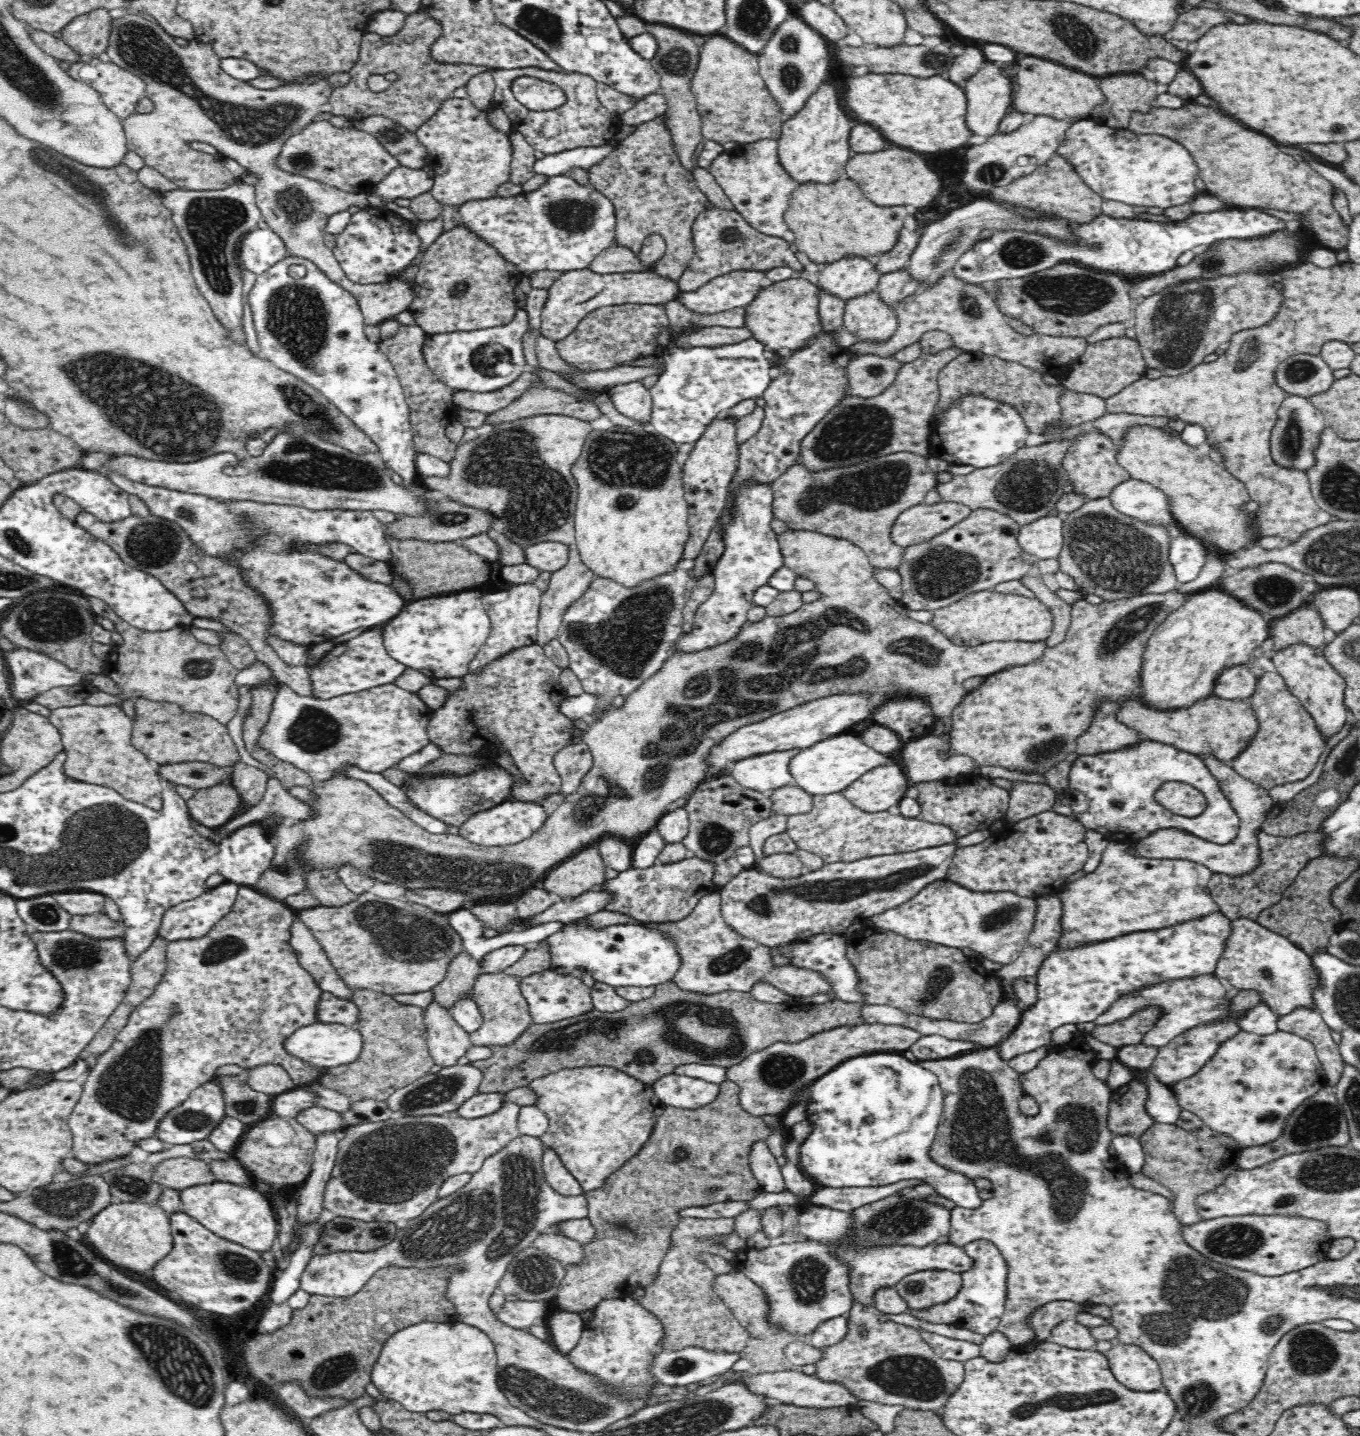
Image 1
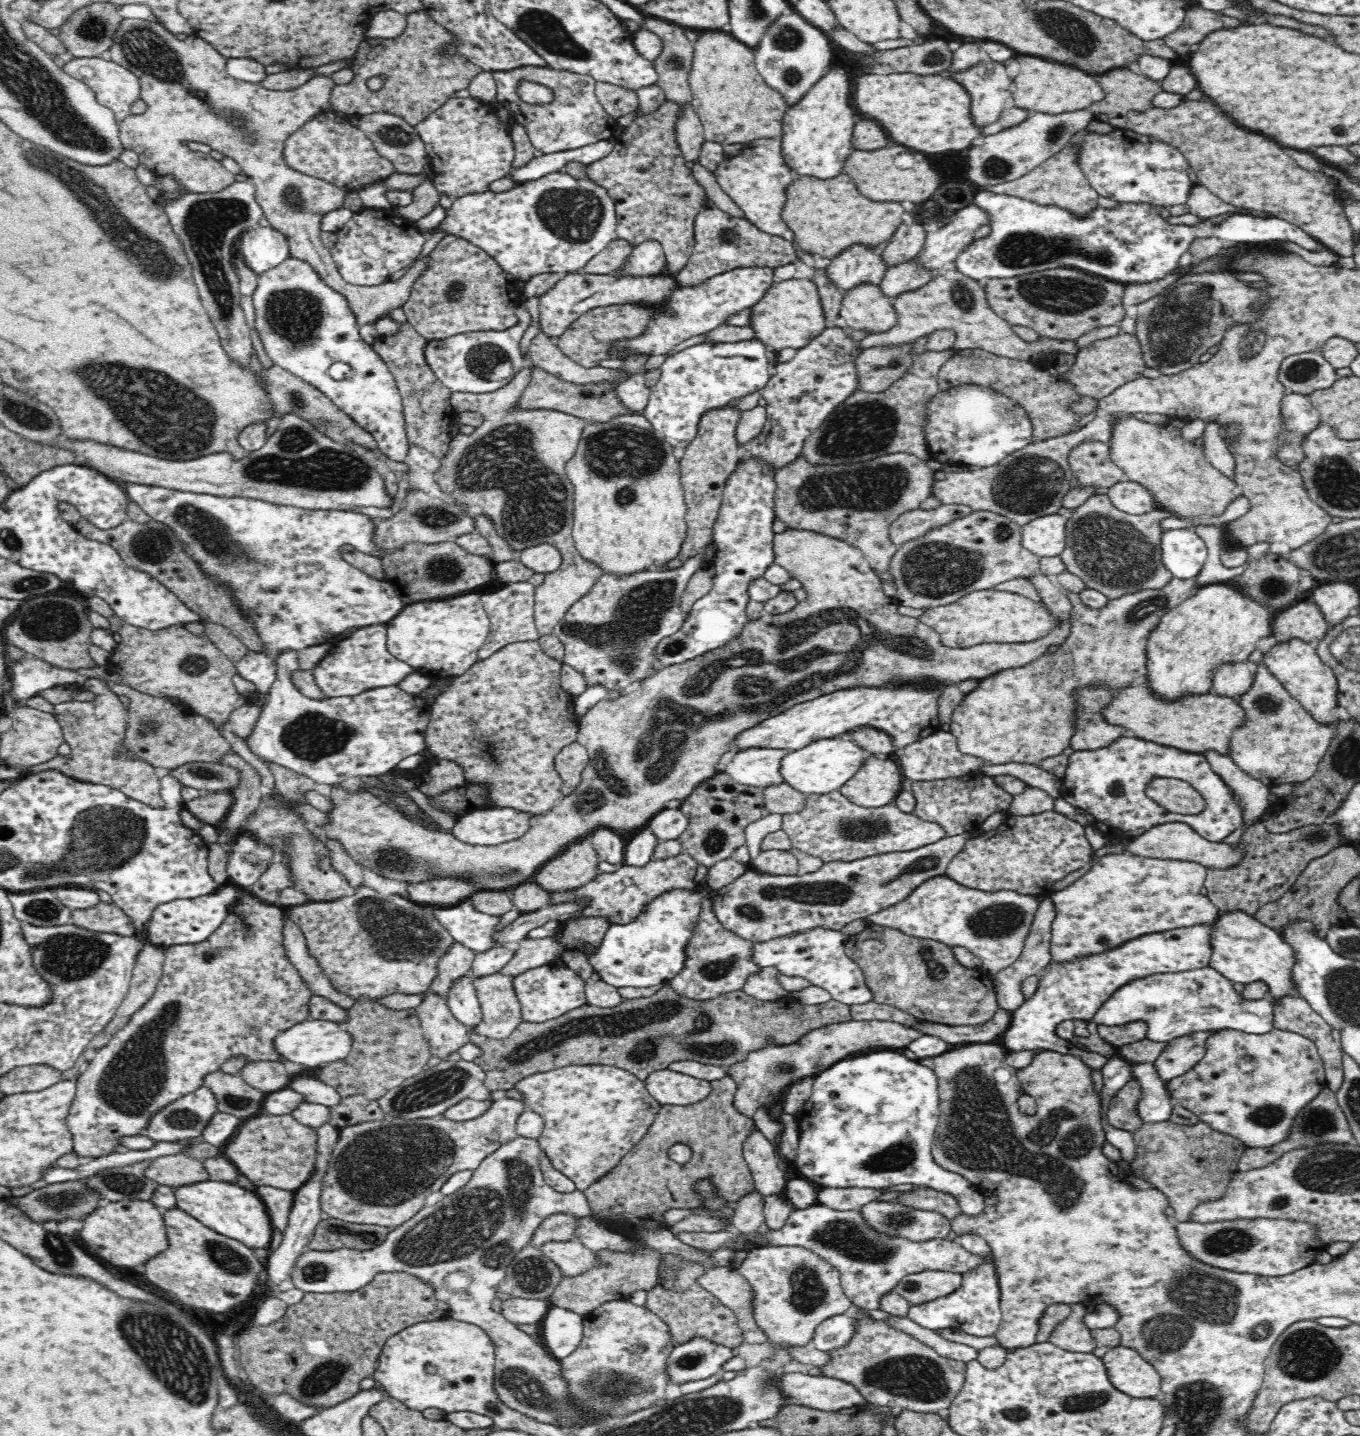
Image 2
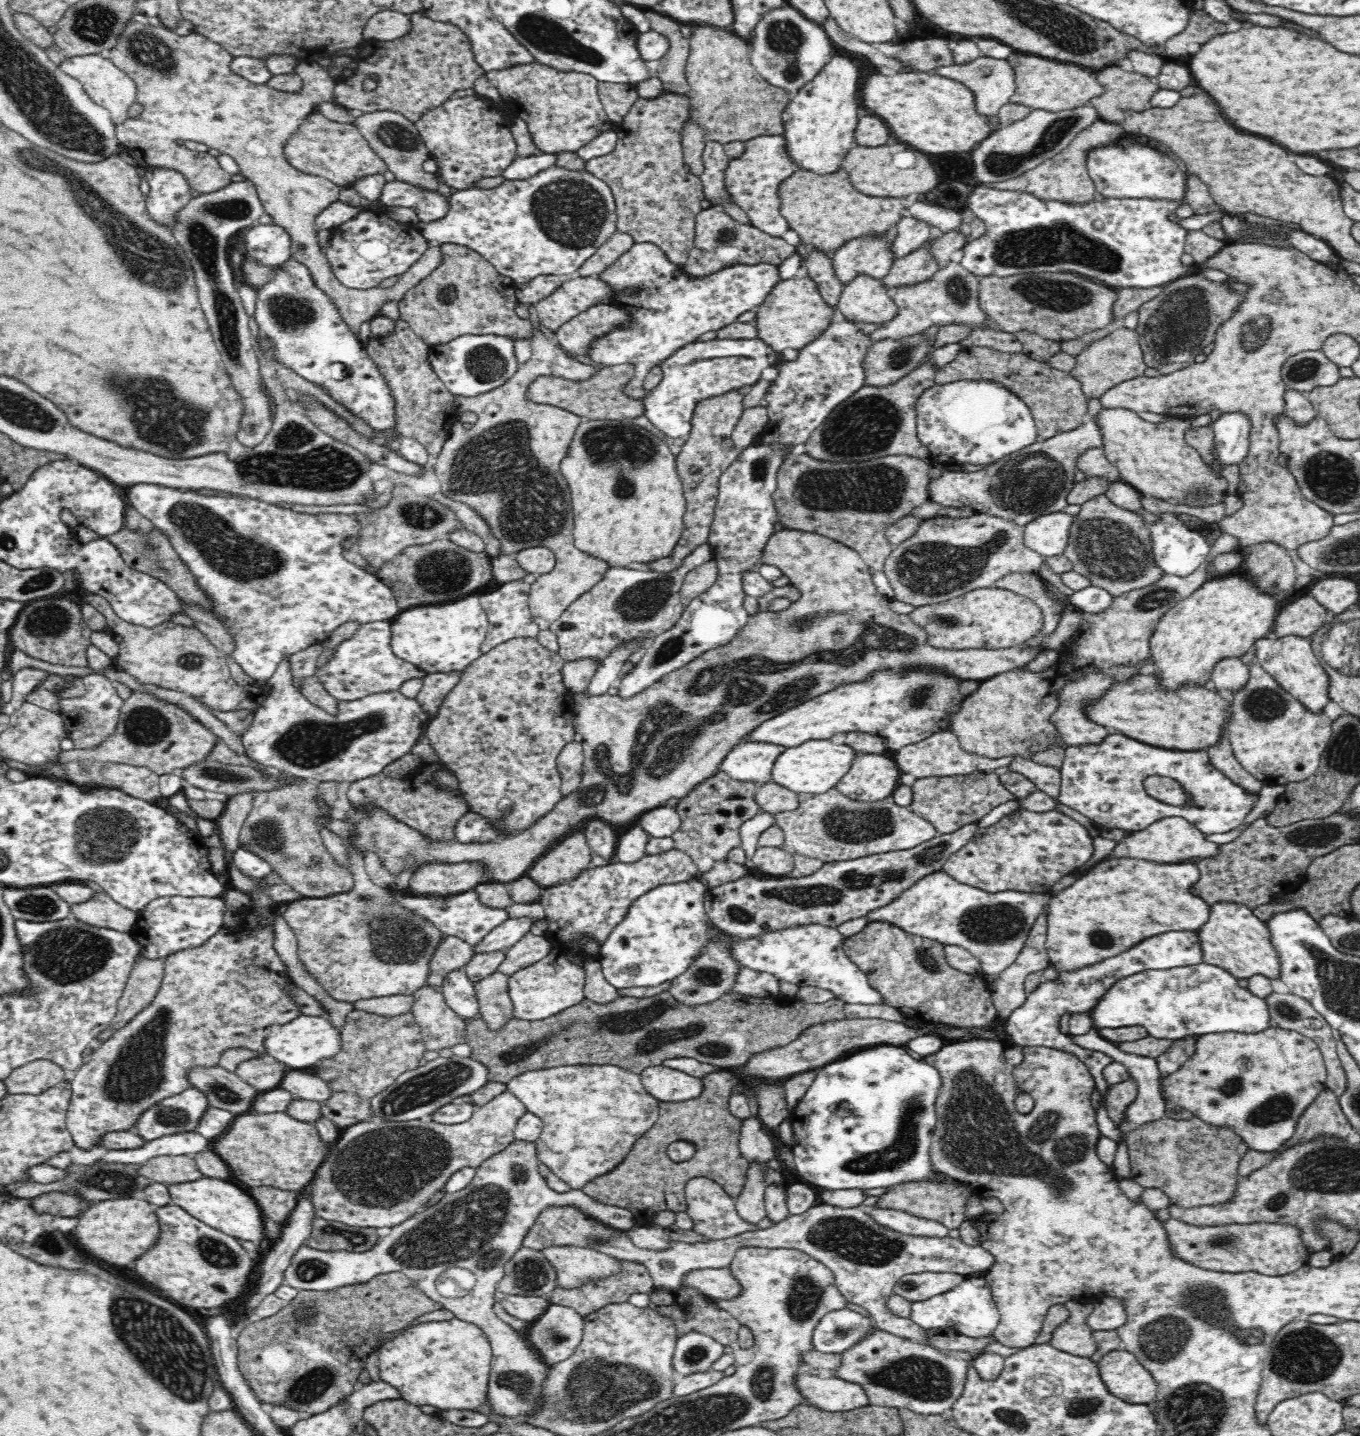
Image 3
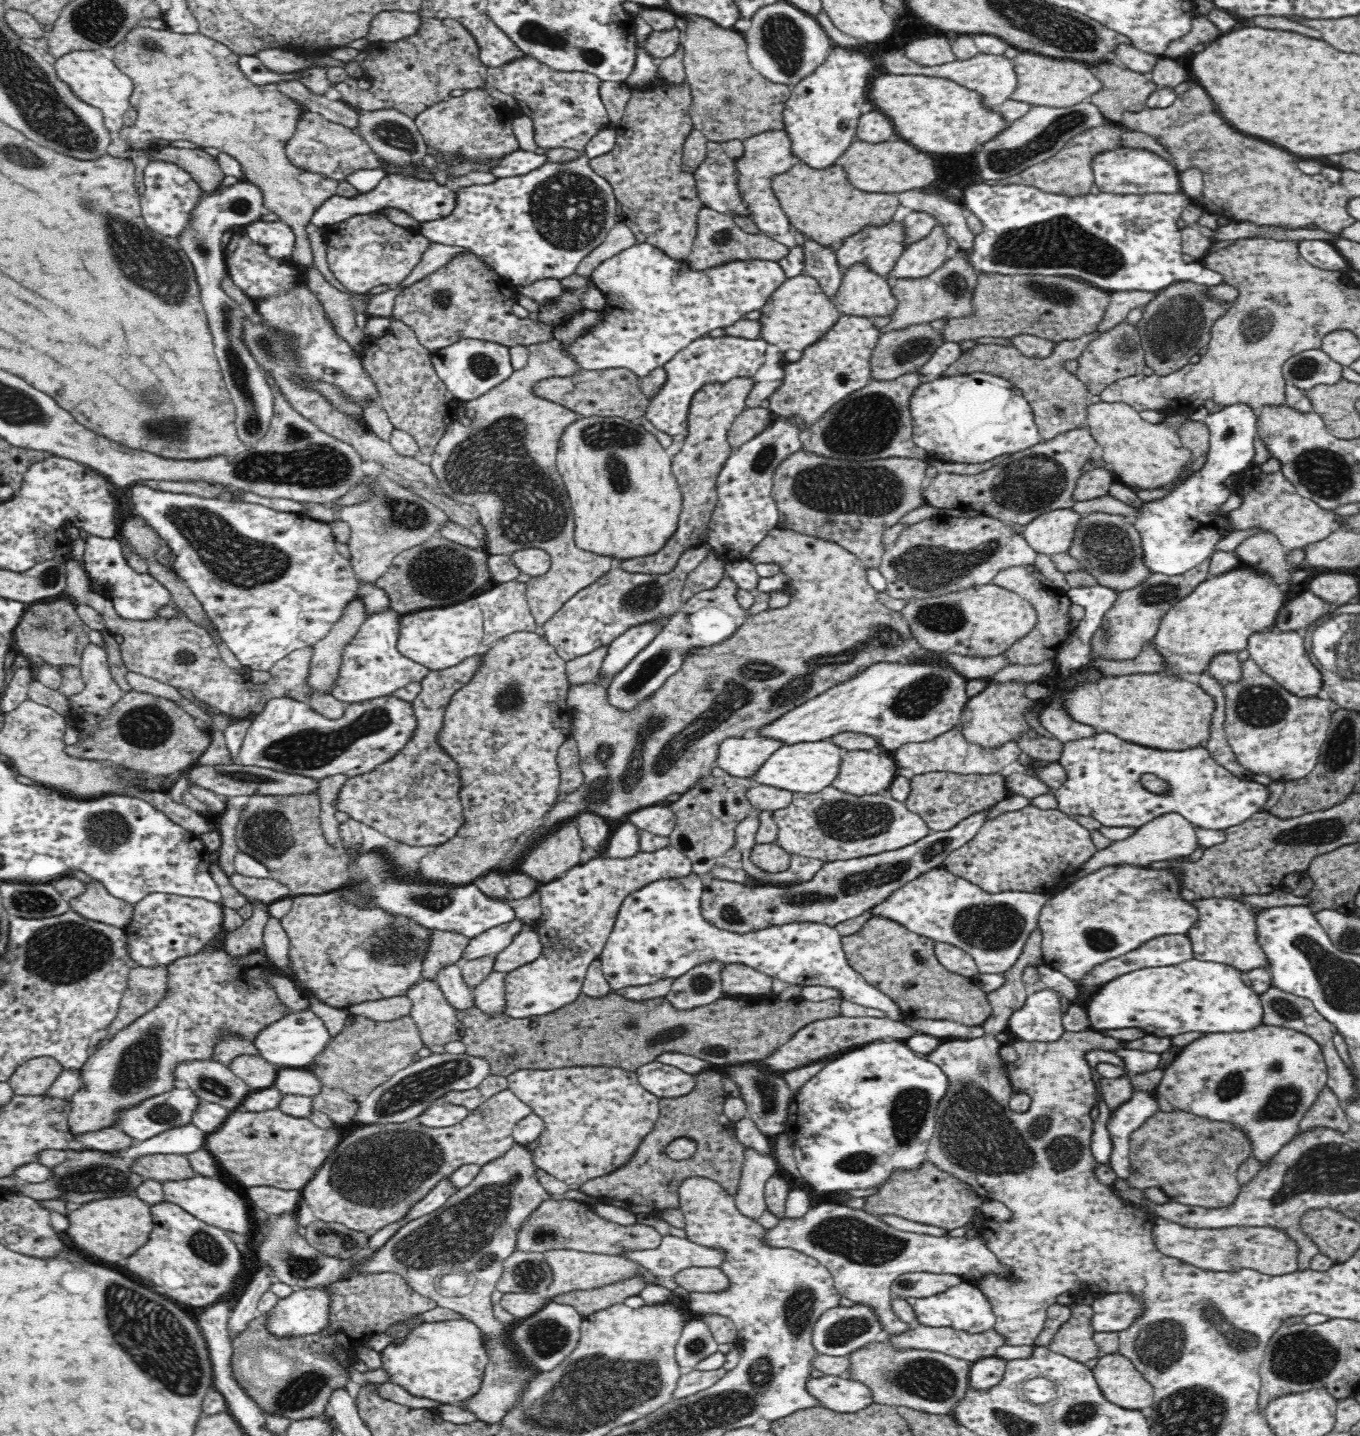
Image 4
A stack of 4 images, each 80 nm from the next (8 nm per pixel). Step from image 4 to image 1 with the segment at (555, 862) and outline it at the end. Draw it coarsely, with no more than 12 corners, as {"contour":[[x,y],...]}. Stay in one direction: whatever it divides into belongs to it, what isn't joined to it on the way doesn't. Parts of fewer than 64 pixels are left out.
{"contour":[[597,847],[552,868],[541,887],[558,897],[606,884]]}

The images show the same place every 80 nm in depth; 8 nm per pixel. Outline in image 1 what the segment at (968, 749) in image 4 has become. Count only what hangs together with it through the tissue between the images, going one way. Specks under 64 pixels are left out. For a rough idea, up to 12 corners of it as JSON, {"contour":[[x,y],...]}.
{"contour":[[950,737],[905,743],[902,771],[911,784],[975,773],[968,757],[943,760]]}

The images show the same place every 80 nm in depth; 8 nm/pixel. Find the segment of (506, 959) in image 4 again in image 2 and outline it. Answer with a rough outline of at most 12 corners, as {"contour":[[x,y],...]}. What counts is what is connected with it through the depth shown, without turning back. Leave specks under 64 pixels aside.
{"contour":[[553,937],[523,940],[501,970],[512,977],[556,963],[562,944]]}

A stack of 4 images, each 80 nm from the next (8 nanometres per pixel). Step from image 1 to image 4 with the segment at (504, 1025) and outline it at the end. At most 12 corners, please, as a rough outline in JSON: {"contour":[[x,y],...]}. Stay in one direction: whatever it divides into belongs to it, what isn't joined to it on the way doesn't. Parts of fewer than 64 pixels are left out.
{"contour":[[492,971],[472,988],[484,1014],[504,1015],[505,973]]}

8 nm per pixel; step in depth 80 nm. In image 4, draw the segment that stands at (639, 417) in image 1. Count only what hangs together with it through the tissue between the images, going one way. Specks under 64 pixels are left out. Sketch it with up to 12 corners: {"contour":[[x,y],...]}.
{"contour":[[637,242],[590,280],[607,321],[562,345],[641,379],[761,310],[779,262],[696,272]]}

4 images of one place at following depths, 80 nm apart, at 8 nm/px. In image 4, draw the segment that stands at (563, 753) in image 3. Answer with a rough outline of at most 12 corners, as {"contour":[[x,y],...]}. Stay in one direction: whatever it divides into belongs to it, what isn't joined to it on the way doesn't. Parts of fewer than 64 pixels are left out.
{"contour":[[572,737],[558,749],[559,793],[583,784],[581,757]]}

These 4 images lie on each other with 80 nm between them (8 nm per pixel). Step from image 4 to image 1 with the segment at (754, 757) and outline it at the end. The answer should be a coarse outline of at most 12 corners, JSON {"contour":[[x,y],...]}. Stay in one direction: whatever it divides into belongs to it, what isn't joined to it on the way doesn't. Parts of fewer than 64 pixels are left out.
{"contour":[[792,749],[734,763],[731,776],[745,788],[770,794],[795,784]]}

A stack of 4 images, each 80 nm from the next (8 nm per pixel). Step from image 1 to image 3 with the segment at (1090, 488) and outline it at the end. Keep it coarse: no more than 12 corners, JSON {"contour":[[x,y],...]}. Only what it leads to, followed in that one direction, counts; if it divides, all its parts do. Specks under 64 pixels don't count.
{"contour":[[1103,446],[1084,450],[1076,469],[1084,479],[1102,477],[1110,484],[1122,480],[1106,458]]}

